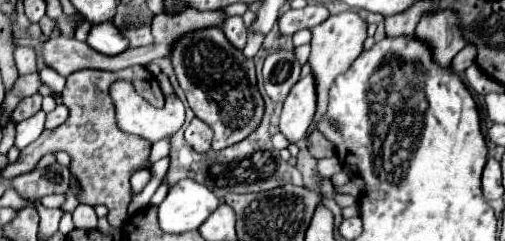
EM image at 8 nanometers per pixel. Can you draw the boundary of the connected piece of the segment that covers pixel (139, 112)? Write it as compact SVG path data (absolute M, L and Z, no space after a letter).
M116 80L110 86L110 96L116 108L116 124L122 132L134 134L134 136L142 136L148 142L158 142L164 136L172 136L180 130L180 126L184 124L184 104L180 102L180 98L176 94L166 96L166 106L164 108L154 108L152 104L148 104L142 96L138 96L136 88L132 84L128 84L128 80Z

